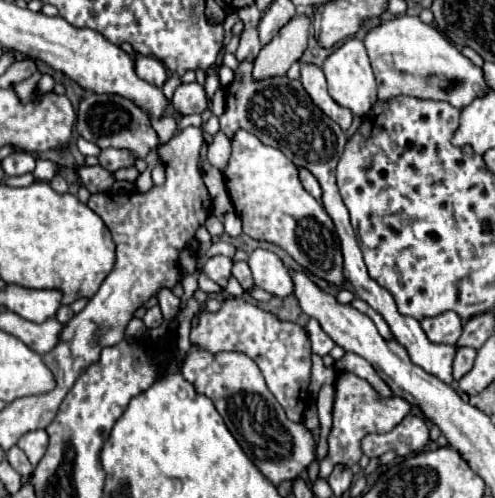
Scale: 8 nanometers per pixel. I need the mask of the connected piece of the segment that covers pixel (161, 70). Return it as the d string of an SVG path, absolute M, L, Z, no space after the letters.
M135 53L135 71L141 79L145 79L155 87L163 87L163 83L167 81L165 65L153 57L143 57L143 55L139 57L139 53Z

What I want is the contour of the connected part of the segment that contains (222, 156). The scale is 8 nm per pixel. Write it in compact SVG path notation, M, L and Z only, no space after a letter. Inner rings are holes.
M217 131L213 135L213 143L209 145L209 163L213 167L217 167L219 171L225 169L227 159L231 155L231 145L229 145L229 137L223 131Z

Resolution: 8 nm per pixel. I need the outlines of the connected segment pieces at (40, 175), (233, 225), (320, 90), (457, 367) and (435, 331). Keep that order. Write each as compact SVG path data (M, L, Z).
M37 159L37 167L33 171L37 181L51 181L61 171L61 165L51 159Z
M227 213L223 217L223 223L225 223L225 233L231 235L231 237L239 237L243 233L241 229L241 219L235 215L235 213Z
M301 63L301 83L303 83L305 91L309 93L309 97L313 99L313 103L325 115L329 115L335 123L339 123L343 131L347 131L351 127L353 111L349 111L347 107L341 107L337 101L331 99L331 95L327 93L325 75L323 75L321 67L317 67L315 63Z
M459 347L457 349L455 361L453 361L453 379L455 381L459 381L473 367L475 355L477 355L477 351L473 347Z
M447 311L441 315L435 315L433 319L423 319L421 327L429 341L433 343L447 343L455 345L455 341L461 335L461 319L455 311Z

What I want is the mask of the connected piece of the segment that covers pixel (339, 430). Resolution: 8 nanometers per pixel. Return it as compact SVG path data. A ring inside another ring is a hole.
M341 371L335 383L335 405L333 405L333 429L329 435L329 455L327 459L319 461L319 477L327 479L329 473L333 471L333 465L343 463L353 467L361 459L361 439L367 433L381 433L381 431L391 431L397 423L403 421L403 417L411 411L411 405L401 399L383 399L379 393L365 381L359 379L353 373Z

